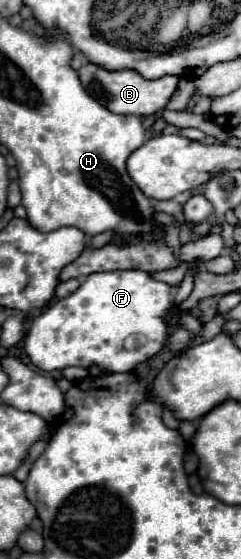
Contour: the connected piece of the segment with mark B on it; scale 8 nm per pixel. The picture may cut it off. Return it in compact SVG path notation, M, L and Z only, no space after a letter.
M86 63L78 69L80 81L86 87L86 91L98 101L102 103L106 109L118 113L118 115L152 115L160 109L166 107L168 99L172 97L172 93L178 87L178 77L174 75L166 75L162 79L156 81L148 81L144 79L140 73L132 71L132 69L120 69L120 71L108 71L100 65L94 63Z

